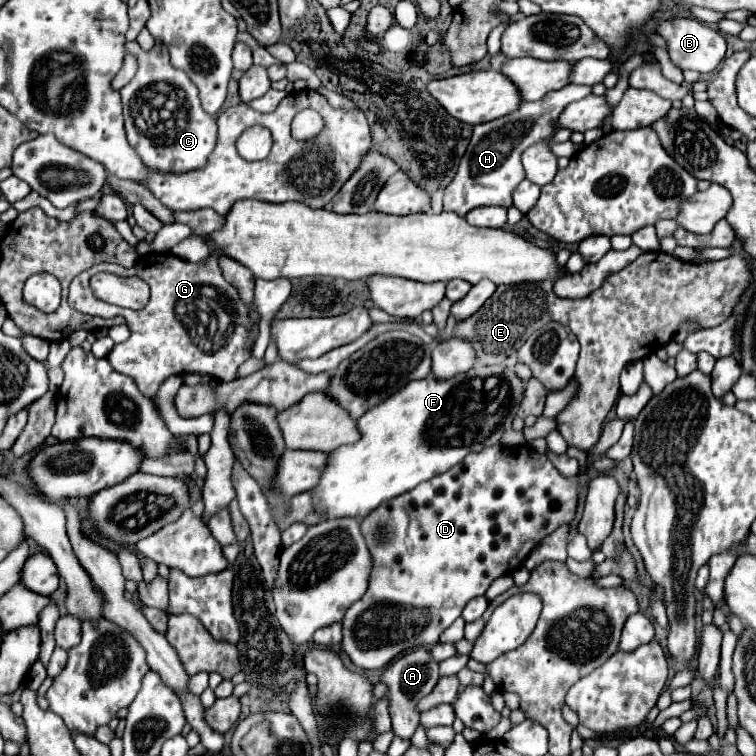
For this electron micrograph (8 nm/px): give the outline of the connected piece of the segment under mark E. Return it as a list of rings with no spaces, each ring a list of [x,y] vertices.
[[[643,252],[641,258],[637,258],[633,264],[629,264],[621,272],[609,276],[609,280],[605,280],[605,284],[597,292],[589,294],[585,300],[561,300],[559,296],[555,296],[551,288],[551,280],[497,286],[493,296],[483,304],[481,312],[475,312],[475,316],[457,324],[453,336],[463,336],[467,340],[473,340],[477,356],[479,356],[477,362],[485,366],[493,366],[493,364],[503,364],[501,360],[515,354],[519,346],[525,344],[527,336],[533,330],[545,326],[551,320],[571,328],[581,344],[581,354],[579,354],[577,370],[575,370],[575,378],[579,380],[579,392],[567,404],[567,408],[557,416],[557,430],[561,432],[561,436],[565,438],[569,446],[579,450],[589,450],[599,440],[601,424],[619,396],[621,370],[629,362],[641,360],[653,354],[657,348],[663,348],[673,338],[679,322],[683,320],[693,320],[701,324],[701,328],[719,326],[721,322],[725,322],[733,306],[737,304],[739,296],[747,288],[749,276],[751,274],[749,274],[747,262],[741,256],[729,256],[725,260],[717,260],[709,264],[689,264],[665,252]]]

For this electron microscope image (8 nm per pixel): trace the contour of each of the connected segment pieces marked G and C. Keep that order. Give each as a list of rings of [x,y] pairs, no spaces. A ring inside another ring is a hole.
[[[151,252],[141,256],[135,266],[121,268],[117,264],[95,264],[73,278],[69,288],[69,304],[91,316],[125,316],[131,336],[129,340],[115,344],[107,360],[111,366],[133,378],[143,396],[153,398],[159,384],[173,374],[201,372],[221,382],[235,380],[239,364],[251,354],[245,352],[245,328],[249,328],[247,308],[241,304],[237,290],[223,278],[217,256],[209,256],[201,262],[189,262],[165,252]],[[99,272],[137,276],[151,288],[151,298],[145,308],[129,310],[97,300],[91,294],[89,278]]]
[[[127,42],[125,52],[133,54],[139,64],[135,78],[119,90],[123,98],[127,140],[133,146],[133,150],[139,154],[145,166],[161,172],[189,172],[205,166],[217,142],[217,126],[215,118],[201,108],[197,86],[189,80],[189,76],[183,70],[171,66],[169,50],[165,44],[153,46],[151,50],[143,50],[137,42]],[[153,84],[157,84],[155,92]],[[147,100],[149,122],[143,114],[143,106],[147,104]]]

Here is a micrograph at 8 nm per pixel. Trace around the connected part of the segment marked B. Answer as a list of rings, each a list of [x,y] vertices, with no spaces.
[[[673,18],[673,20],[667,20],[667,22],[661,22],[659,26],[659,36],[663,36],[667,42],[669,42],[669,56],[671,60],[683,68],[683,70],[697,70],[701,74],[707,74],[707,72],[713,72],[719,62],[723,60],[725,56],[725,50],[727,50],[727,42],[723,38],[723,34],[695,18]]]

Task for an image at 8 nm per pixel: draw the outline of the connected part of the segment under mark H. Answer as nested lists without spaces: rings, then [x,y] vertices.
[[[569,84],[561,90],[549,92],[545,98],[537,102],[523,102],[521,108],[501,120],[493,120],[489,124],[477,124],[473,130],[473,138],[465,156],[461,158],[459,170],[453,182],[445,188],[443,210],[455,212],[457,216],[465,216],[469,210],[479,206],[511,206],[511,190],[525,178],[521,152],[529,148],[533,142],[549,138],[557,128],[553,128],[553,120],[561,114],[561,110],[585,96],[591,94],[591,86]]]

